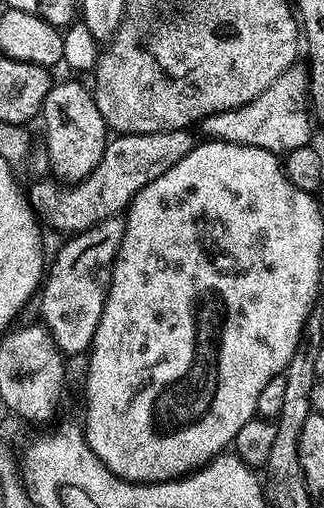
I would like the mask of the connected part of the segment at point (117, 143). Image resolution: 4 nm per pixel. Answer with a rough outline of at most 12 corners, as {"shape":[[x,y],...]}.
{"shape":[[186,129],[125,133],[74,183],[35,181],[36,218],[63,235],[118,217],[193,147]]}

